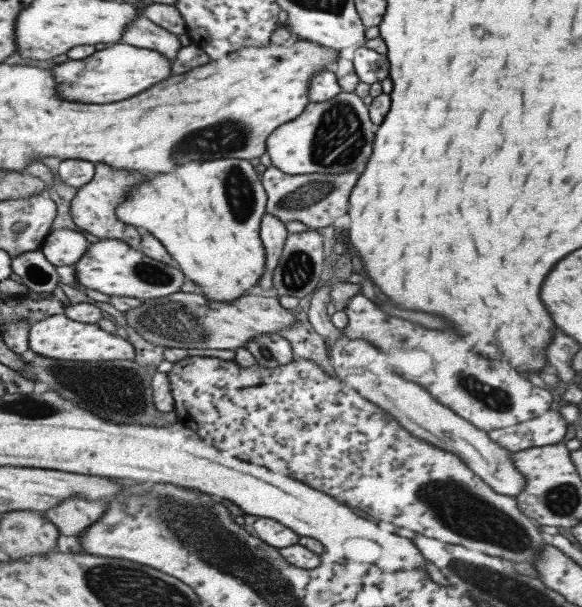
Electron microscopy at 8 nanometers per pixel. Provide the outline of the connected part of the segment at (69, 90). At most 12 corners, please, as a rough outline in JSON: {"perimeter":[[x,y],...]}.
{"perimeter":[[129,44],[50,68],[56,94],[82,104],[130,98],[171,61]]}

